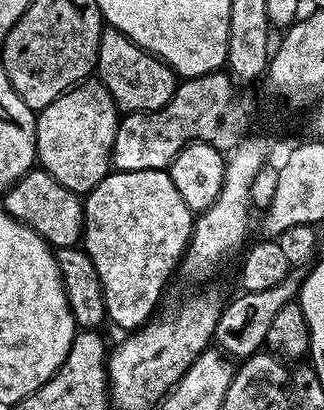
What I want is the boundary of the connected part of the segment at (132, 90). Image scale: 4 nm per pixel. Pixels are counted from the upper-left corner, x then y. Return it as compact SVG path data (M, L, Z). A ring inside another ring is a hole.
M104 27L99 39L99 53L95 59L97 79L109 90L120 113L161 110L173 98L177 87L175 71L152 52L140 48L121 30Z

